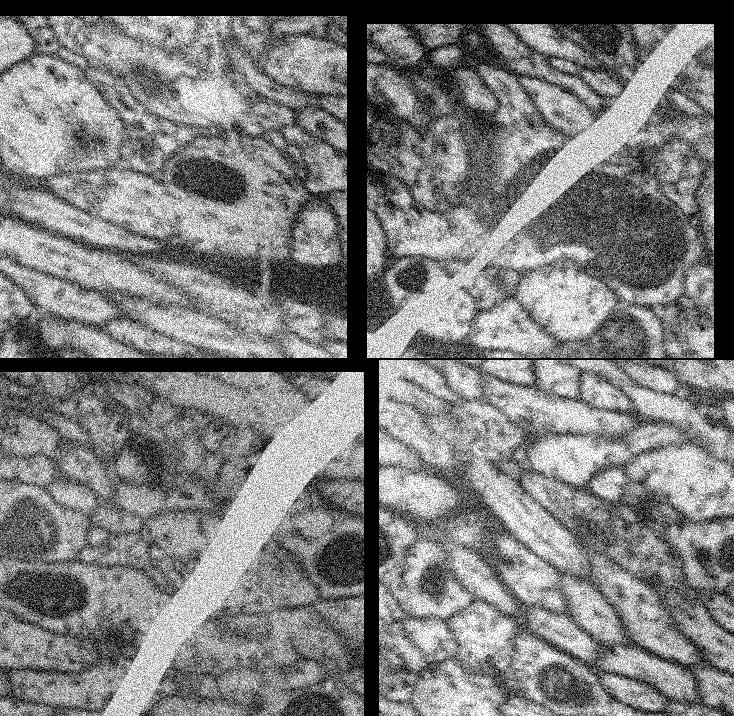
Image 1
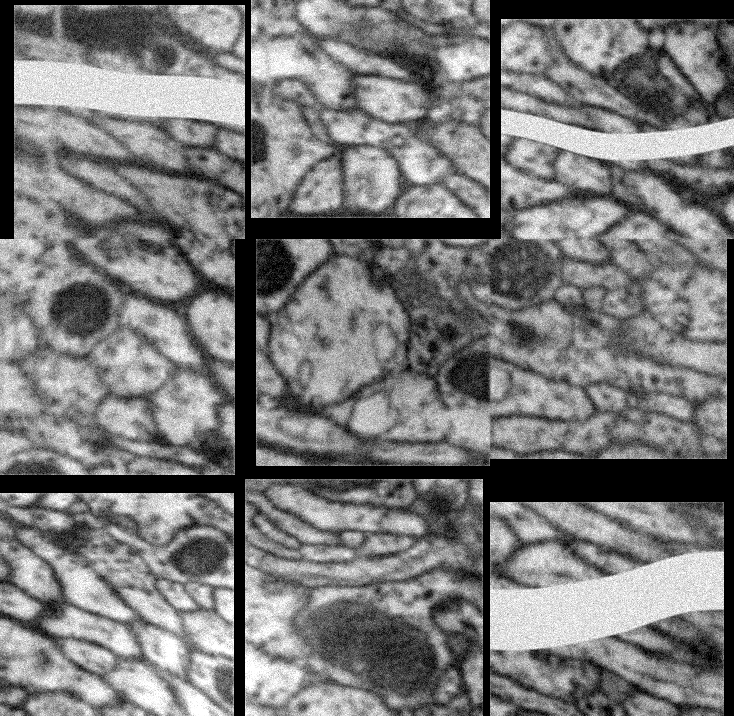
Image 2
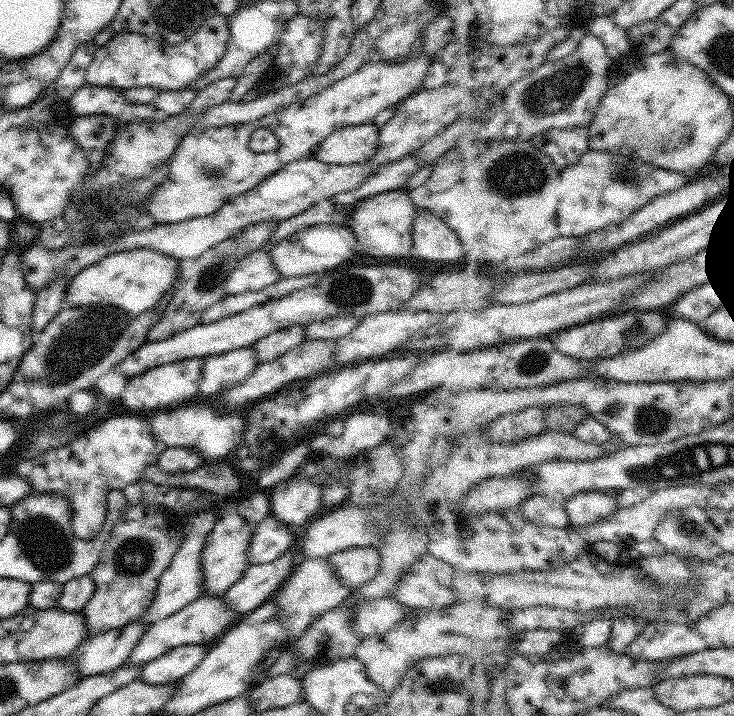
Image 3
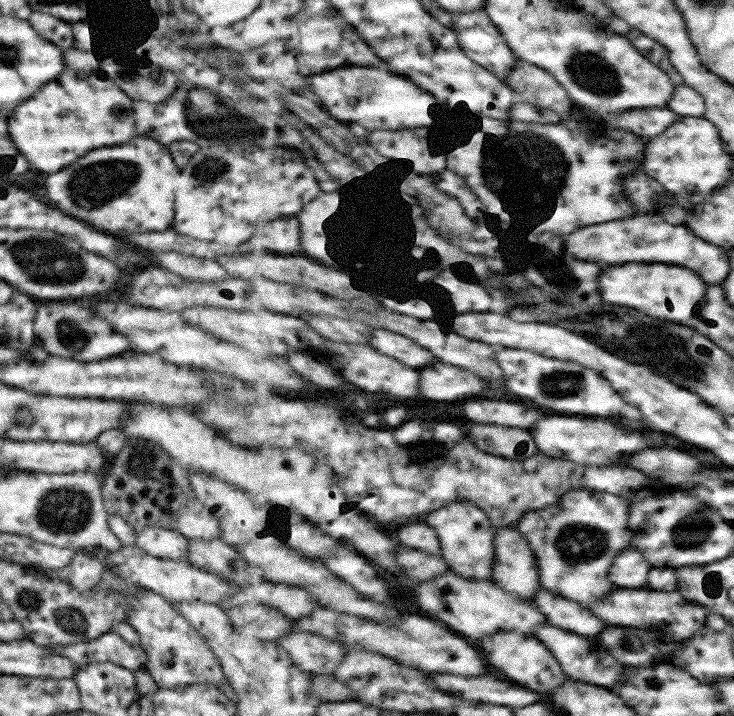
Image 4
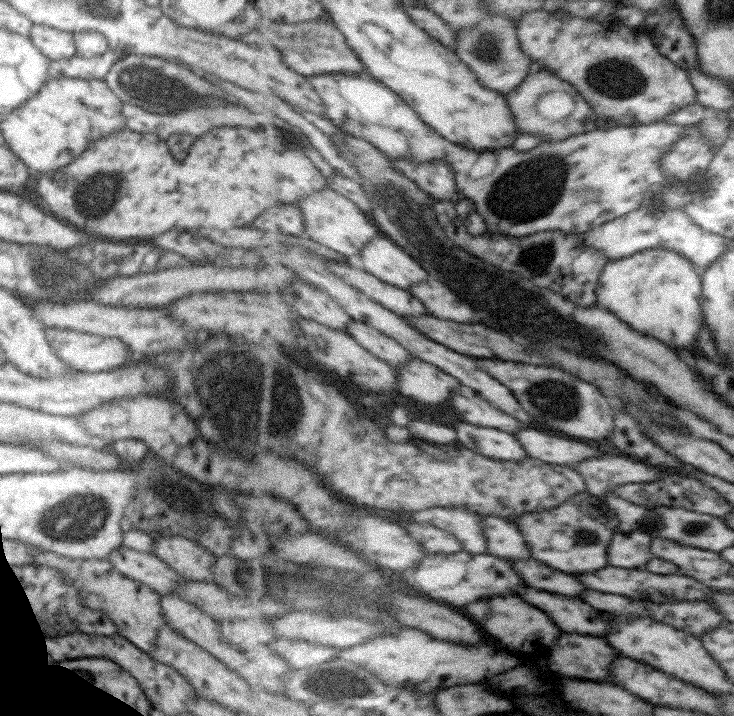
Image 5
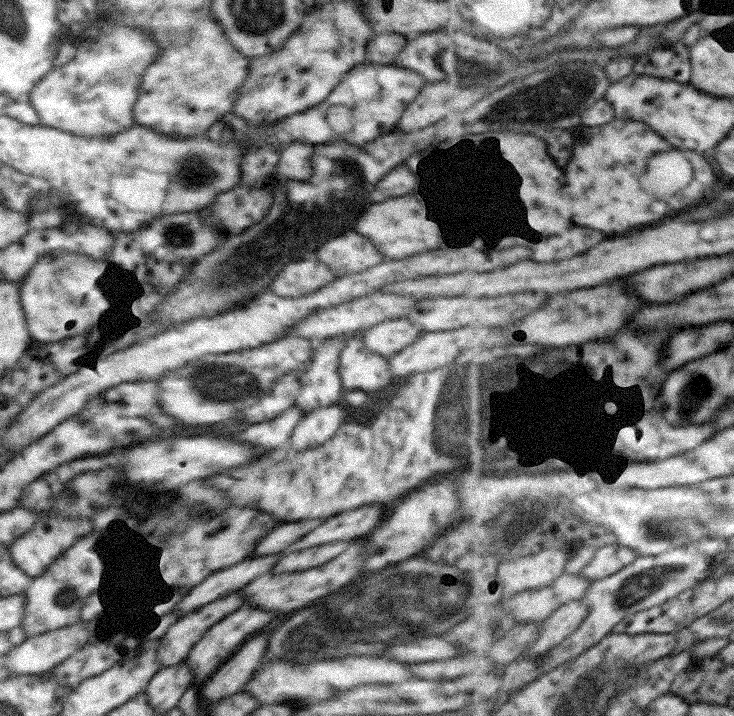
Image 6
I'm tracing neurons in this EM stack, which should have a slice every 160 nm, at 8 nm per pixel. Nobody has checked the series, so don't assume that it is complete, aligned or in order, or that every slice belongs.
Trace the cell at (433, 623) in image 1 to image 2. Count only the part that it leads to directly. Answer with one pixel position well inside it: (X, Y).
(132, 419)

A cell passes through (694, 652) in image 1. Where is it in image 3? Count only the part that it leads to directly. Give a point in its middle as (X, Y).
(180, 583)

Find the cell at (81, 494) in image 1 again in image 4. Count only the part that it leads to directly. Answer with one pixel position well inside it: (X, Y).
(160, 544)

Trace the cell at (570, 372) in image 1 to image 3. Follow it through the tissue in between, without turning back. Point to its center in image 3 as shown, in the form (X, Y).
(219, 372)

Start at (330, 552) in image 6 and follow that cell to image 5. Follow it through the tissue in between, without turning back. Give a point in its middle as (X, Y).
(437, 541)

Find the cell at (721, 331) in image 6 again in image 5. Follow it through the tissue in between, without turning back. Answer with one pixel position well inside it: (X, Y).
(93, 355)

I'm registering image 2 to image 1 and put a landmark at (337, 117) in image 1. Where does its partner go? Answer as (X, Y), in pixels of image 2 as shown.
(388, 77)

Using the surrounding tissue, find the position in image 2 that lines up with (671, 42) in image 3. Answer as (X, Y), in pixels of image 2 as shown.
(321, 248)

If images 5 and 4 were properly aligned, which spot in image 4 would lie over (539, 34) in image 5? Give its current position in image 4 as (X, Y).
(511, 9)

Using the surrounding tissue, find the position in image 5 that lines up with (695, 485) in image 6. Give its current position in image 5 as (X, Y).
(54, 471)

